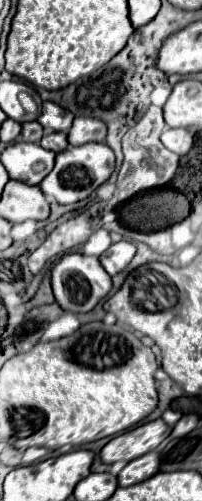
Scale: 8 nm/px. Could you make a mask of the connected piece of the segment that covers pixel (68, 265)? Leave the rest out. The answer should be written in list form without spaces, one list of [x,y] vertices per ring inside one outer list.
[[[65,254],[51,270],[51,288],[55,302],[67,312],[91,312],[101,298],[111,290],[111,276],[103,270],[97,256],[85,254]]]

